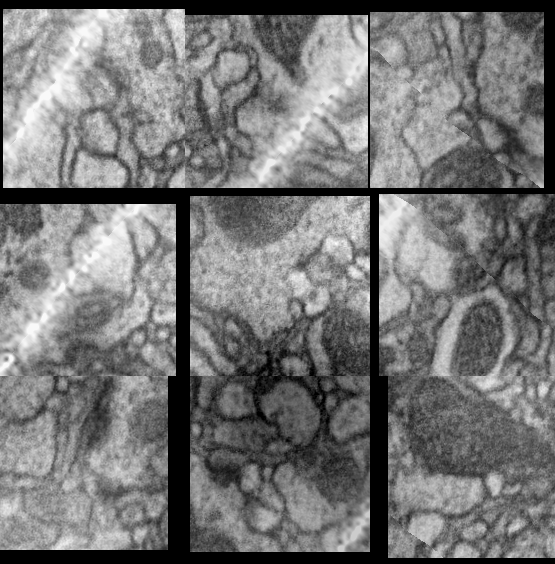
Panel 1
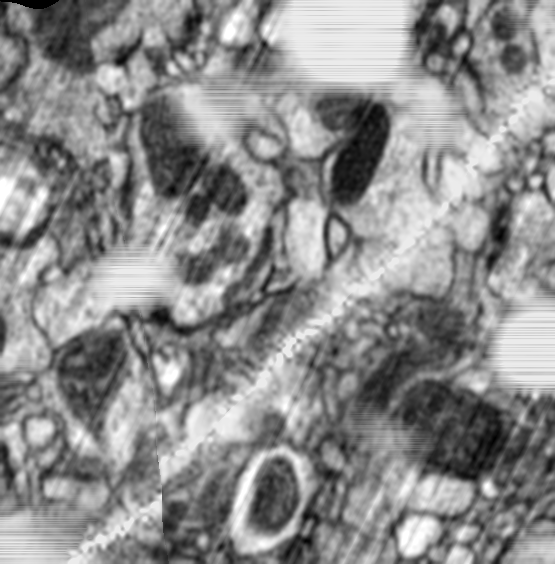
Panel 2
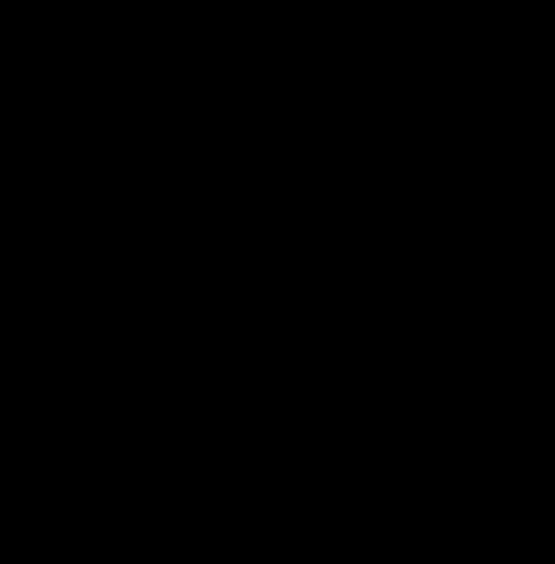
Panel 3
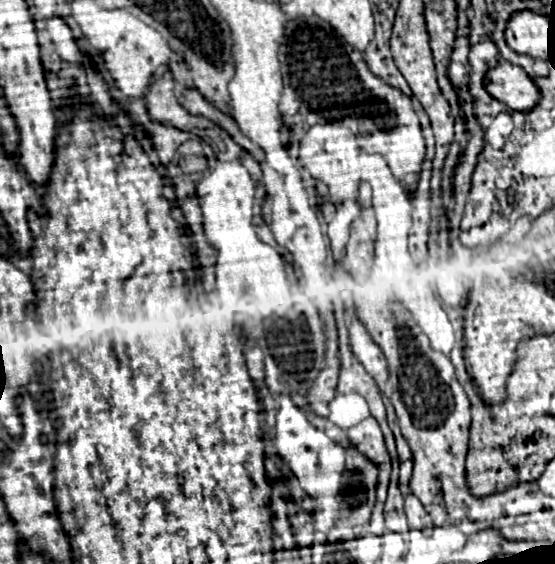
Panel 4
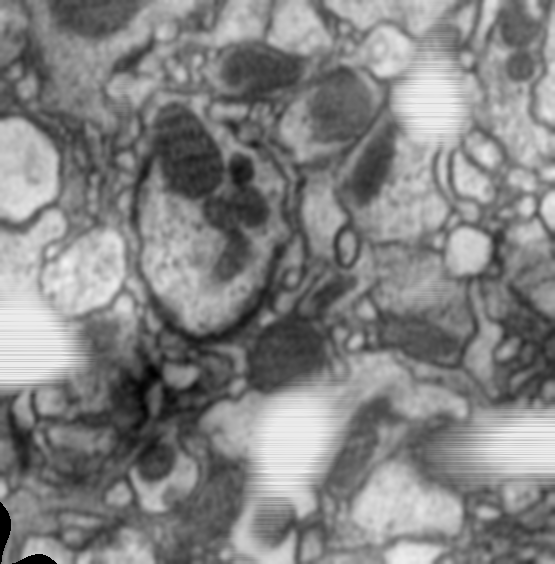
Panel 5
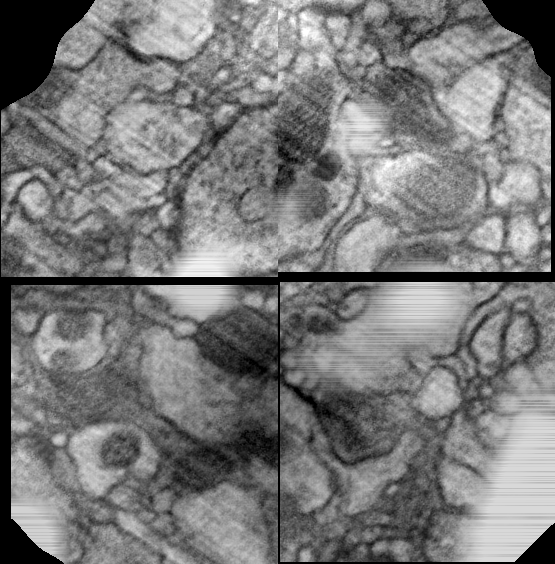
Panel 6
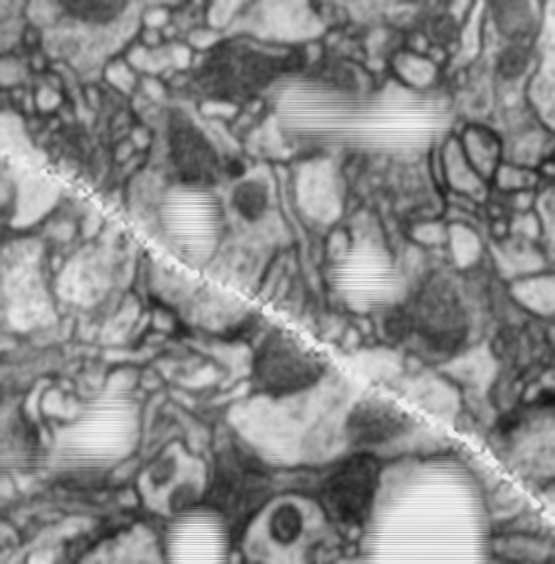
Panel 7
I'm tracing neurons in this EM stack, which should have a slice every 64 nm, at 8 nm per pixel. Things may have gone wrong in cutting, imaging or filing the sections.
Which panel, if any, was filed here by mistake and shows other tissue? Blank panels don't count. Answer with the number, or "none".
4

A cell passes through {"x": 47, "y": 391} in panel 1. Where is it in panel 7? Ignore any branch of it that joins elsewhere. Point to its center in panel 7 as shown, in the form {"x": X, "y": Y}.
{"x": 396, "y": 154}

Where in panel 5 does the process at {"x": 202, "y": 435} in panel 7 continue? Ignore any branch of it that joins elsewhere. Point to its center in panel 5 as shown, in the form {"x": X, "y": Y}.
{"x": 197, "y": 445}

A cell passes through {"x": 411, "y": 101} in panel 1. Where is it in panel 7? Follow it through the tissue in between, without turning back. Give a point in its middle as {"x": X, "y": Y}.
{"x": 22, "y": 303}

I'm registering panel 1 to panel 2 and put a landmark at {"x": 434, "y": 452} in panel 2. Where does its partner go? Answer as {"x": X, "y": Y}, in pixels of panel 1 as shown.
{"x": 440, "y": 449}

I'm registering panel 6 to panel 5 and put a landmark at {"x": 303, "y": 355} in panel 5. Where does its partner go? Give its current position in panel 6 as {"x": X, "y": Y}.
{"x": 254, "y": 354}

